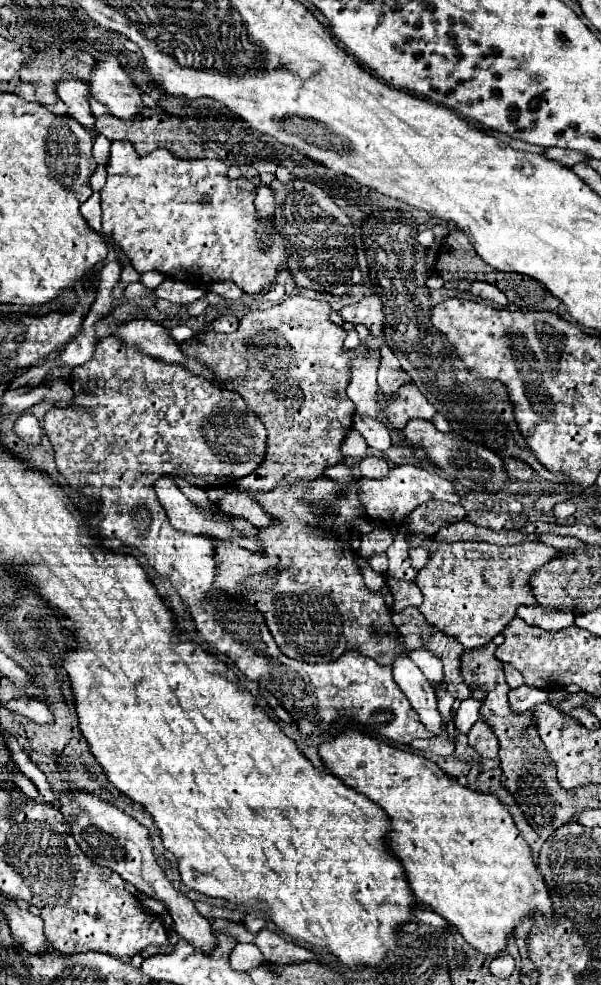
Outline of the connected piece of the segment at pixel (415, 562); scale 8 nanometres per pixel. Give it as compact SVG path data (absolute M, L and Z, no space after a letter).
M416 547L414 551L410 549L410 563L412 563L412 567L422 569L426 565L426 561L428 561L428 553L424 549L420 549L420 547Z

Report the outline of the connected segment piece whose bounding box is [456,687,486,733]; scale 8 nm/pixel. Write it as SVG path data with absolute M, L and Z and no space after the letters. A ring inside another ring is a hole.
M476 687L476 689L470 691L470 697L460 703L460 709L456 713L456 729L460 733L468 733L470 727L478 721L482 697L486 697L486 691L482 687Z

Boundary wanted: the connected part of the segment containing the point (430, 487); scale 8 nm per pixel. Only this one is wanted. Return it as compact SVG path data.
M398 465L392 467L384 477L378 479L368 479L362 477L360 485L358 485L358 493L362 499L362 507L366 507L366 515L368 517L378 517L382 521L386 521L388 525L402 525L404 519L424 501L428 499L442 499L442 501L450 501L450 503L458 503L458 493L452 485L452 481L448 481L444 475L440 473L430 473L422 467L414 467L414 465Z

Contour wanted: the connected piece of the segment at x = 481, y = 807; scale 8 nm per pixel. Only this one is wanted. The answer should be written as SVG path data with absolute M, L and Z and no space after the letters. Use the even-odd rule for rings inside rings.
M356 729L340 731L338 735L320 743L318 755L338 779L384 809L392 827L386 845L402 863L406 881L414 897L426 903L440 917L450 921L470 947L484 955L496 957L504 953L508 933L512 933L512 929L522 919L534 919L534 911L542 911L548 921L554 921L550 893L546 883L542 881L538 867L532 861L530 847L516 829L512 815L506 807L502 807L496 795L476 793L456 779L448 777L430 759L404 749L396 749Z

